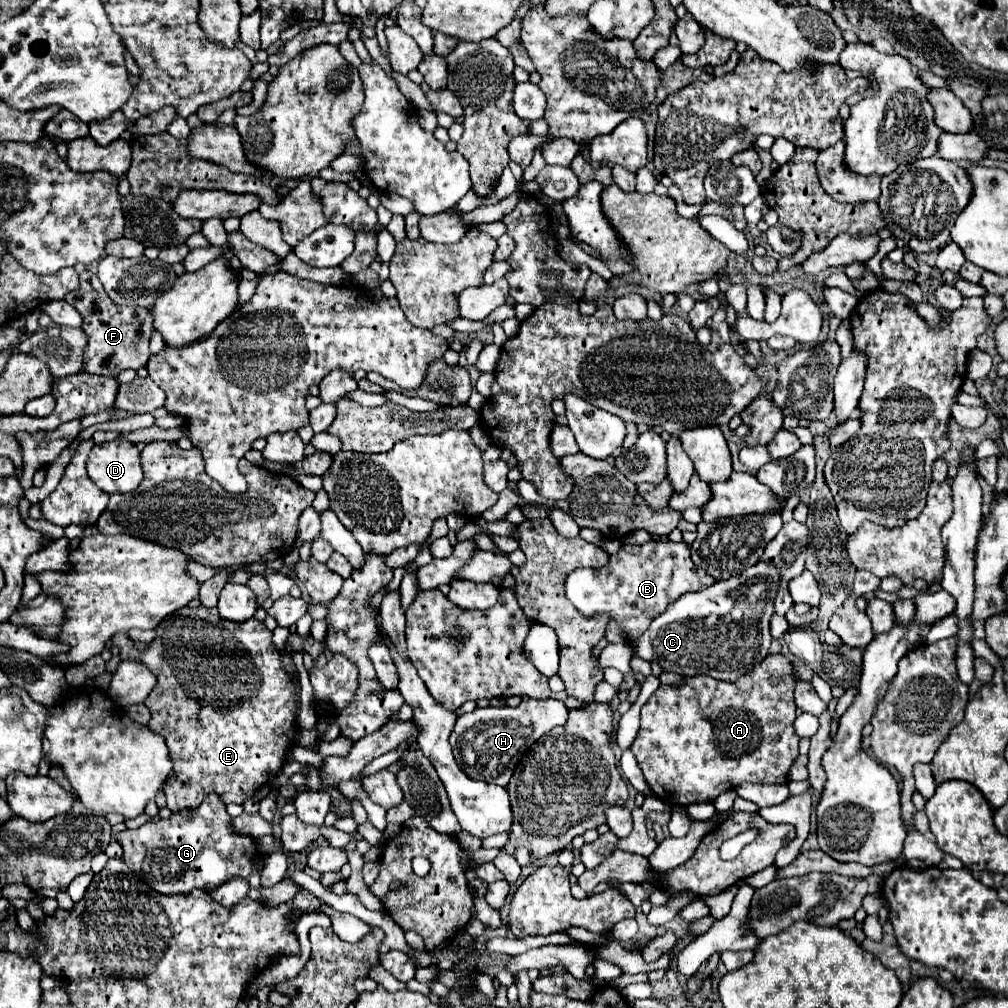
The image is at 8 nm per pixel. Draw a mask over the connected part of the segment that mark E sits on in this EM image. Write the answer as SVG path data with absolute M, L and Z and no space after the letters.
M198 606L198 608L182 608L176 610L176 614L168 614L168 618L164 618L164 622L160 622L160 626L156 626L156 638L148 644L146 650L138 650L134 640L128 636L128 632L118 632L112 642L120 648L120 658L122 660L132 660L132 662L142 662L144 666L148 666L148 670L152 670L152 674L156 674L156 690L152 690L152 694L146 698L146 706L152 714L152 720L148 722L148 728L160 736L164 736L170 758L172 758L172 774L168 776L168 782L164 786L166 792L166 800L168 800L168 808L172 812L182 810L182 808L196 808L208 794L218 794L222 802L226 804L242 804L246 802L256 788L260 788L262 784L270 782L282 768L282 764L286 762L286 752L296 744L296 732L298 732L298 710L296 710L296 694L298 688L292 684L290 676L282 670L280 658L278 658L278 650L272 646L272 632L264 626L264 622L256 620L254 616L248 618L248 622L228 622L224 618L220 618L216 608L206 608L206 606Z

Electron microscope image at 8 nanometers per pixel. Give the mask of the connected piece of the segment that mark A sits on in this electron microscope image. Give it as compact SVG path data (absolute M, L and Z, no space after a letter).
M770 654L758 666L754 666L752 672L740 676L736 682L722 682L722 680L714 680L710 676L686 676L684 684L680 684L680 686L660 686L650 696L650 700L642 706L640 732L638 732L638 738L634 740L634 744L630 748L634 752L634 756L636 756L636 760L638 760L638 766L644 772L644 778L646 778L650 790L660 800L664 800L666 804L690 806L690 804L696 804L696 802L712 802L718 794L722 794L726 790L734 790L742 782L752 782L752 784L786 784L790 766L800 756L798 754L798 740L800 738L794 732L794 720L796 720L796 704L794 704L794 694L792 694L794 686L796 686L796 672L794 672L794 666L790 664L790 660L784 654Z

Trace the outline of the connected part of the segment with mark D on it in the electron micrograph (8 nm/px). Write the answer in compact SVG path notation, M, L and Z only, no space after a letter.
M126 438L96 444L88 454L88 476L106 494L134 492L142 482L140 450Z

